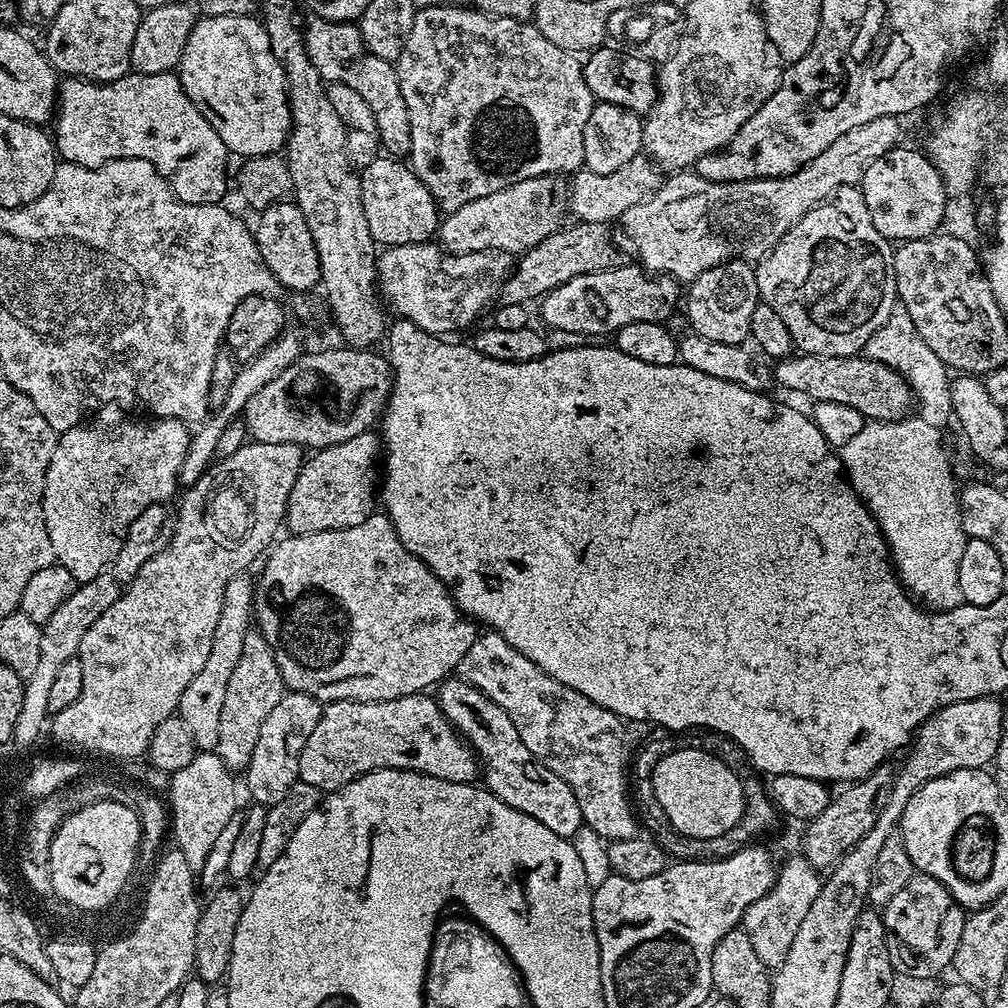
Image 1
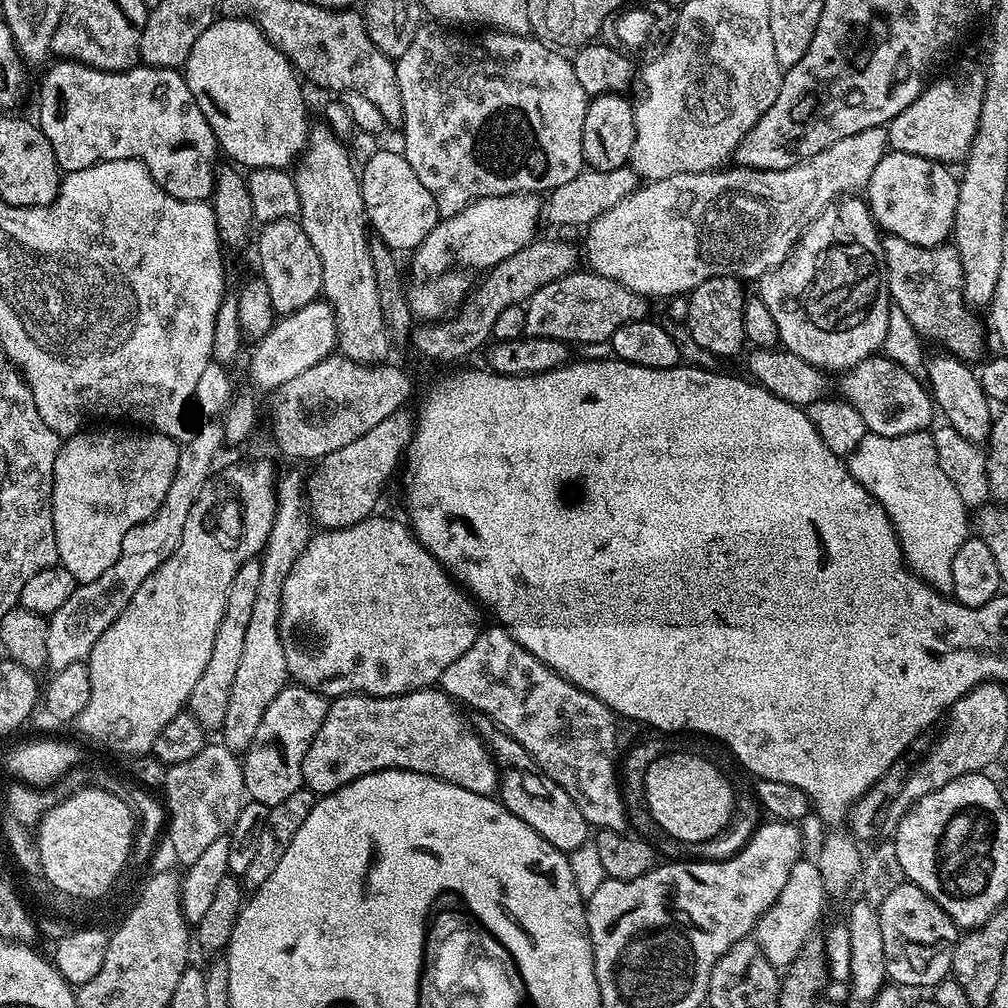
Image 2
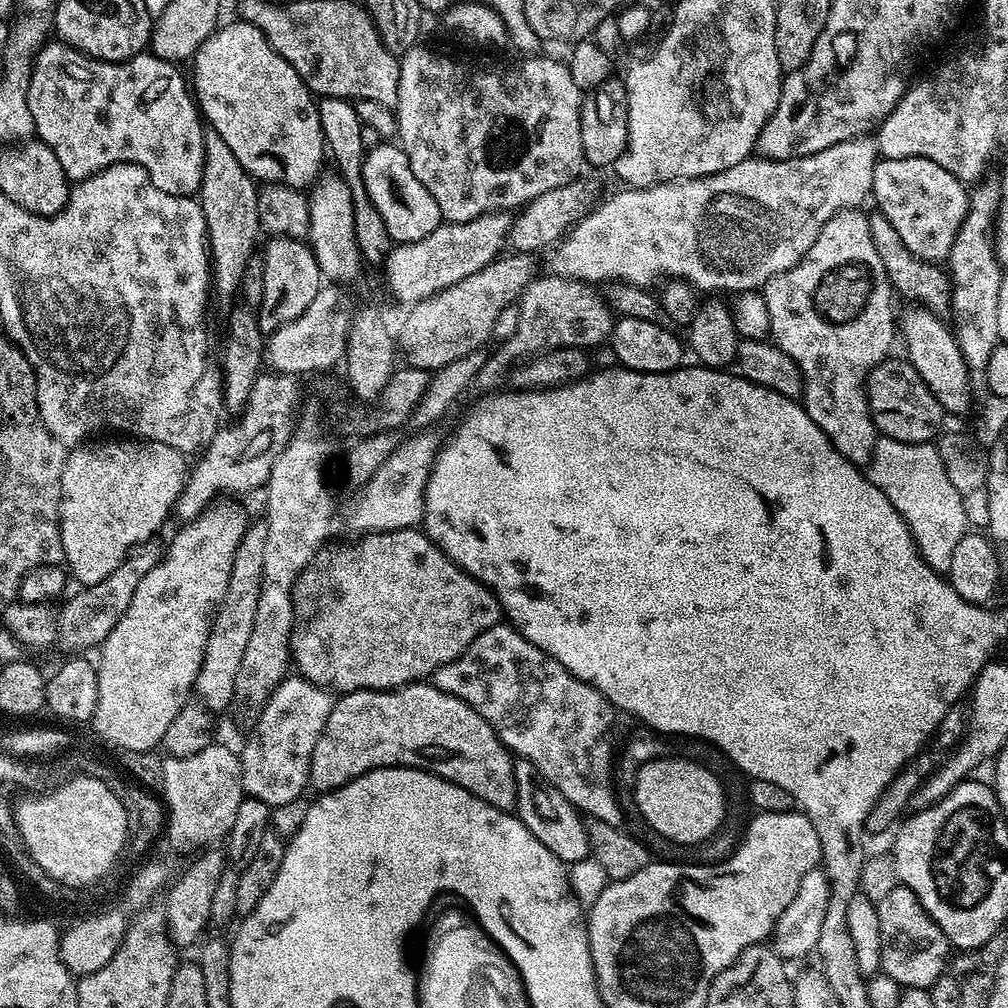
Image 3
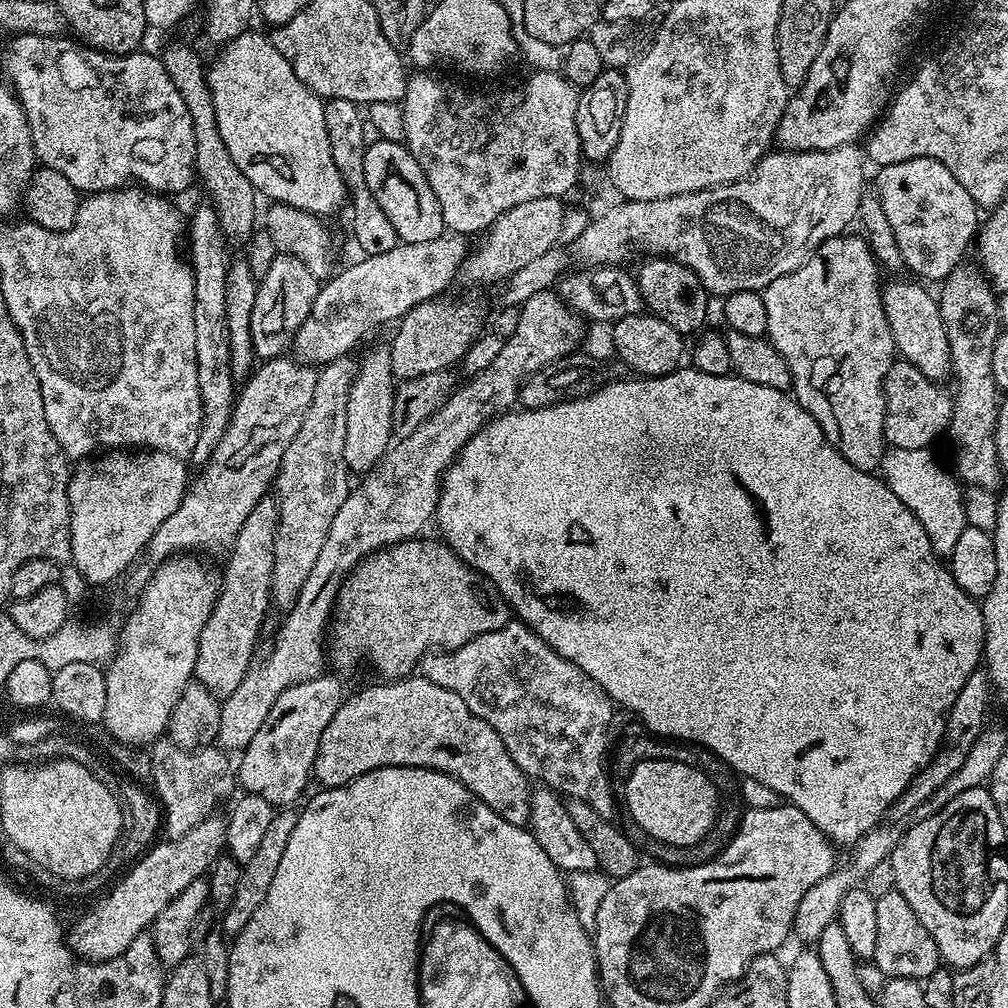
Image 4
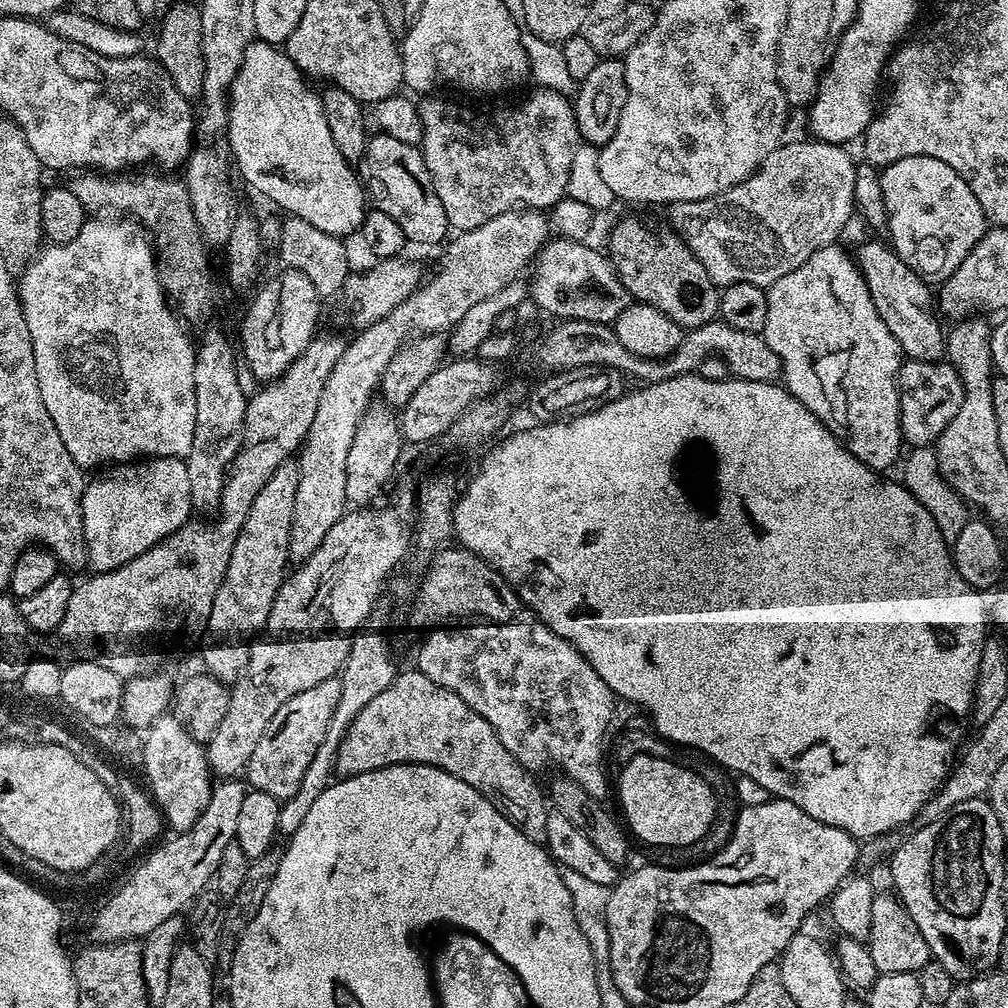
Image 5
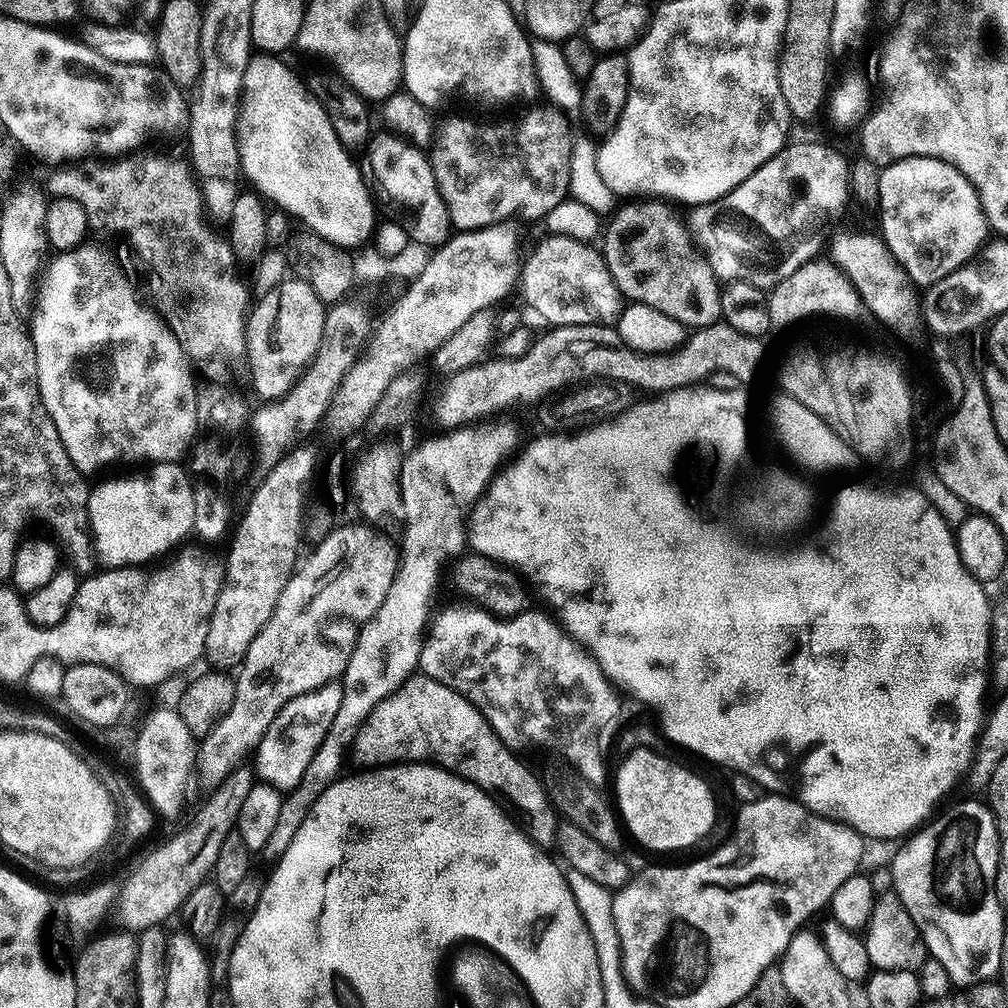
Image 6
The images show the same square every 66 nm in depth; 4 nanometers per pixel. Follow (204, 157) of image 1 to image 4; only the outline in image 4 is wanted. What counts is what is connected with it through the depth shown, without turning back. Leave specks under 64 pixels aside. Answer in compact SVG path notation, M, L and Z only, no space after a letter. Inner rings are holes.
M16 34L11 37L8 49L4 52L4 68L12 79L11 91L20 99L22 110L26 110L26 122L30 122L30 134L34 142L36 159L41 165L58 170L81 194L93 192L106 192L109 188L127 185L129 182L139 182L145 189L156 194L172 194L168 192L184 192L197 179L195 170L195 136L194 122L178 89L171 81L170 74L166 72L159 55L151 56L145 50L130 52L126 56L114 56L101 52L95 48L89 48L75 39L61 38L59 36L29 36Z

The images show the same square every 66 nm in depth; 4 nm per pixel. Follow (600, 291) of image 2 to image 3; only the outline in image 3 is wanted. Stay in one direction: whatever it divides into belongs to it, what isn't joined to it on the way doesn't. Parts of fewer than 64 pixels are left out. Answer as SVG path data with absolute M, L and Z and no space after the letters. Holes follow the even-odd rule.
M537 275L519 298L518 325L513 337L501 341L492 356L490 354L485 359L482 369L475 375L473 387L484 394L495 391L503 385L505 374L519 361L549 349L574 347L588 350L591 344L600 344L603 340L605 343L612 334L614 312L605 297L595 290L581 280Z

